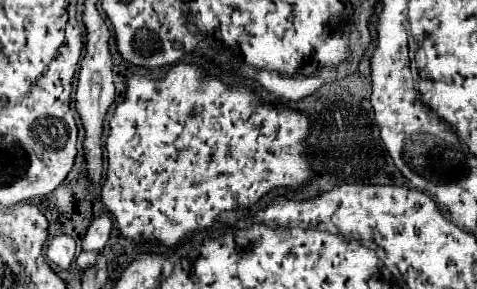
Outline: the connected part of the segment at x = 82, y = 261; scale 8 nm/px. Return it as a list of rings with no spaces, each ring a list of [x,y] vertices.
[[[81,252],[76,259],[76,265],[78,265],[78,269],[80,269],[80,273],[84,273],[84,271],[88,271],[94,263],[96,263],[96,257],[98,252]]]

